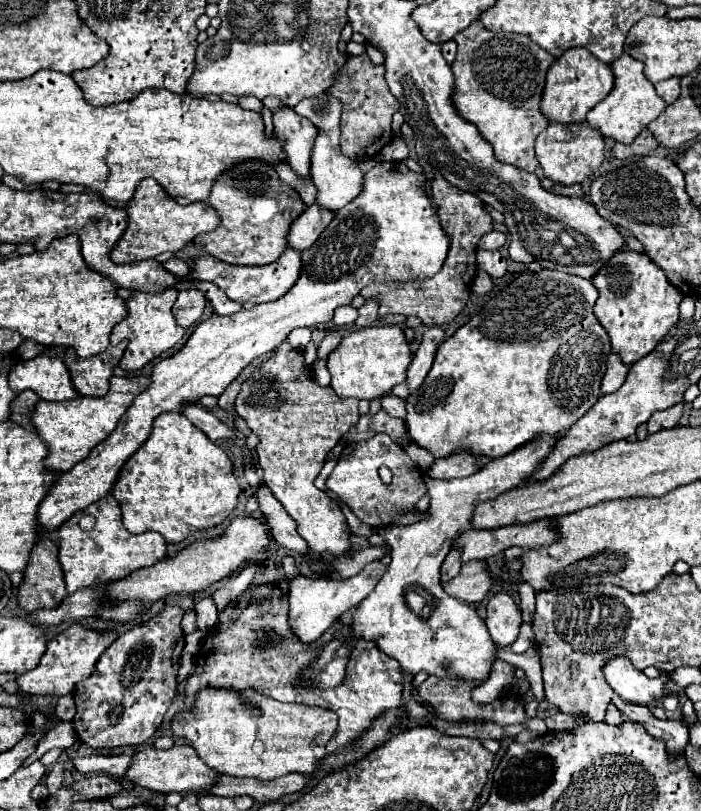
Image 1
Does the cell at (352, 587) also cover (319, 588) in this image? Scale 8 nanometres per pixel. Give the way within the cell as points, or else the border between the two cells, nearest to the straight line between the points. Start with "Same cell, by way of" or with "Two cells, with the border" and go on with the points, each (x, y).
Same cell, by way of (343, 587)

